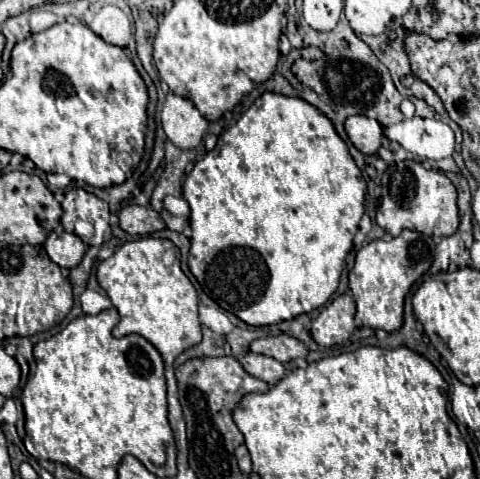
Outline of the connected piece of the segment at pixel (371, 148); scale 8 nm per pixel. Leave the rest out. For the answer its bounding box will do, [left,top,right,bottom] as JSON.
[345,116,383,154]

